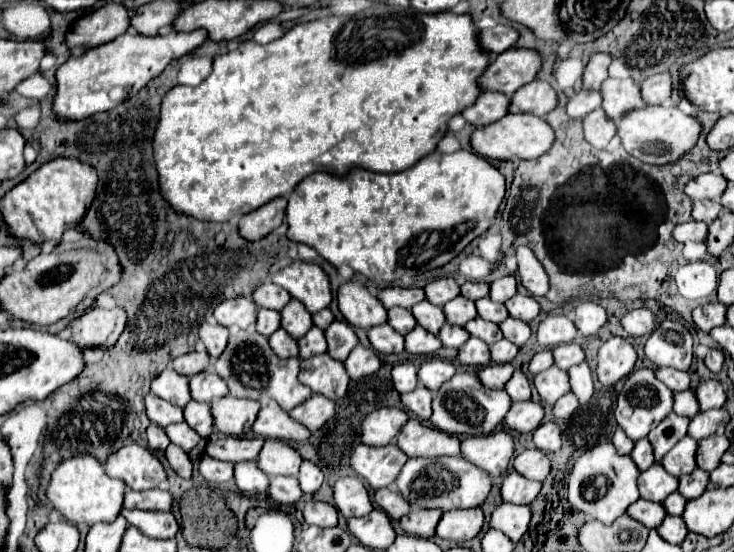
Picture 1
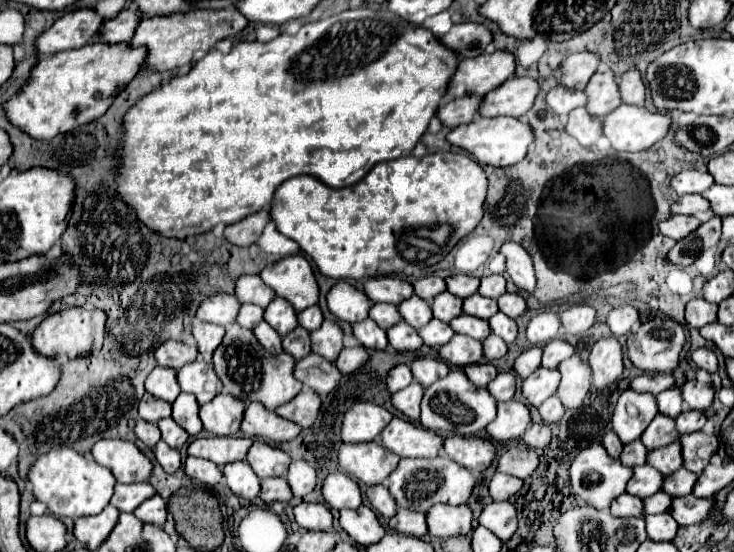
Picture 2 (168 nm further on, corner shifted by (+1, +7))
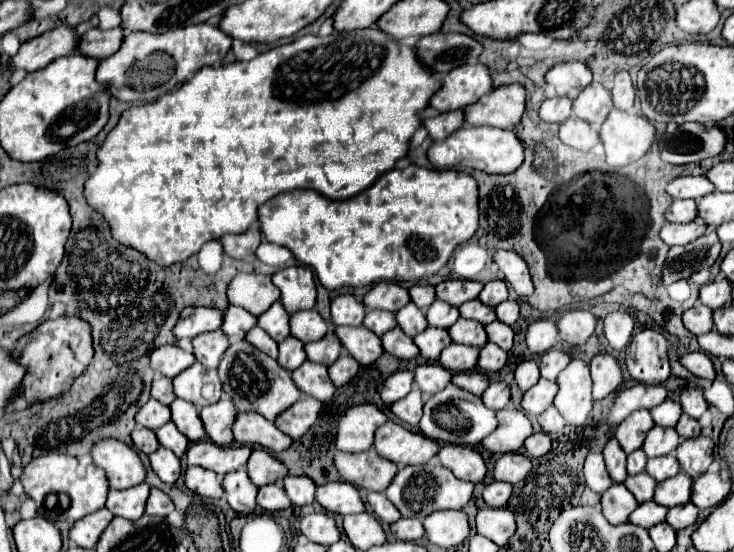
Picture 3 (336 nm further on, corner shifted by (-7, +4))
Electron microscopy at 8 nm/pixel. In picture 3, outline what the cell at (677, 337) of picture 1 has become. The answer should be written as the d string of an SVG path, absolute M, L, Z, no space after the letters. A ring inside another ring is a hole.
M655 330L637 332L625 352L625 366L641 384L659 384L669 378L667 340Z

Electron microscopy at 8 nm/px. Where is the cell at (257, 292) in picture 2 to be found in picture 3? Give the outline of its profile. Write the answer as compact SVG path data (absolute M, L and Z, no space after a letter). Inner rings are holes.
M241 272L229 282L227 300L233 306L245 308L253 316L261 316L273 302L279 300L279 292L271 282L271 276Z

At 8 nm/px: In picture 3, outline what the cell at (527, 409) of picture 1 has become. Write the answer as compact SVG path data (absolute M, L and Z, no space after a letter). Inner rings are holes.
M505 408L497 412L497 428L481 440L481 446L493 454L519 452L525 438L531 436L533 426L525 412L515 408Z

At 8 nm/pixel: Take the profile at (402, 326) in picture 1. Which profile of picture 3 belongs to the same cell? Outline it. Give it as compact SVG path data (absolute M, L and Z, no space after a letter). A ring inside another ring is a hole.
M367 310L363 318L363 326L375 332L377 336L383 336L387 330L395 328L397 322L393 320L393 312L381 312L381 310Z

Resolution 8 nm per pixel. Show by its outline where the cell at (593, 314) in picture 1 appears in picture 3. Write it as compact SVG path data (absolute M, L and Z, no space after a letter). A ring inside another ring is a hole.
M569 310L557 320L559 338L571 346L585 344L595 332L595 316L589 310Z

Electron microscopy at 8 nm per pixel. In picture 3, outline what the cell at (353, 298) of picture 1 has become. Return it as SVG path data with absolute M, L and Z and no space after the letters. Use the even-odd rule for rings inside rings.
M351 294L337 296L331 302L331 320L335 326L361 326L365 316L365 306L357 302Z

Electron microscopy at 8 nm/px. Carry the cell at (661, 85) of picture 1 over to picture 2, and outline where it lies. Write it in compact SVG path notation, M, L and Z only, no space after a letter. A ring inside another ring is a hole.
M629 69L619 79L619 89L621 89L623 103L631 103L631 105L643 105L645 103L647 85L645 85L643 75L639 73L639 69Z

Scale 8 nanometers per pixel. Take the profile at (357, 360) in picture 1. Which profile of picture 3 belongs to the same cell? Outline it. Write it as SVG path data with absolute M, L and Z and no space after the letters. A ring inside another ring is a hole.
M341 354L331 366L329 366L329 378L333 380L333 384L339 388L343 384L347 384L355 374L357 374L359 366L357 362L349 356L349 354Z

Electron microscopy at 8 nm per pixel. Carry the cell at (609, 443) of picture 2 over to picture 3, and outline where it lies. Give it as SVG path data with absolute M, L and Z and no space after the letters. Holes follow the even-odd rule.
M611 438L605 444L603 456L605 456L605 466L607 466L607 472L609 472L611 480L621 484L627 478L627 472L625 472L625 458L627 458L627 454L623 452L623 448L617 444L615 438Z

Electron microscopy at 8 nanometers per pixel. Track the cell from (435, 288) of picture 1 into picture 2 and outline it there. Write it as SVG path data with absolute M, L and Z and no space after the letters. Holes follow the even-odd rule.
M429 275L429 277L413 281L413 289L415 289L415 295L423 297L425 301L433 301L435 295L439 295L439 293L443 293L447 289L447 285L445 285L445 279Z

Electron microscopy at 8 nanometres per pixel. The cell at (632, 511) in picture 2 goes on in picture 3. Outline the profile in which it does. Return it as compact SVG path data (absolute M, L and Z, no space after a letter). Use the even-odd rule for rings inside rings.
M613 484L601 494L601 506L603 516L611 524L623 524L627 522L629 514L639 506L639 502L633 500L633 494L623 484Z

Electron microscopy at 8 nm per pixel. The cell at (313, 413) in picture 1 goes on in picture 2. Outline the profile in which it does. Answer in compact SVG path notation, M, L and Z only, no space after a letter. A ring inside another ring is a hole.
M303 389L293 401L277 407L275 413L289 421L295 421L301 427L311 427L319 415L321 403L323 401L317 393L313 393L311 389Z

